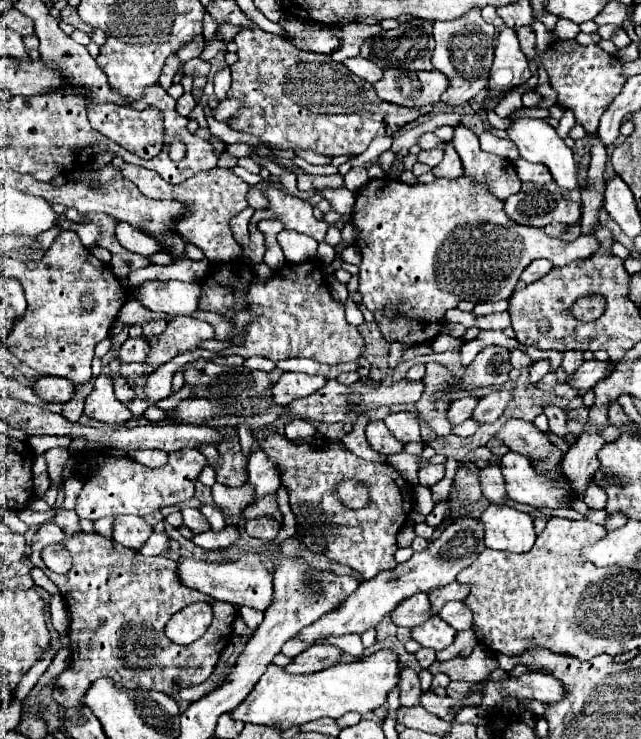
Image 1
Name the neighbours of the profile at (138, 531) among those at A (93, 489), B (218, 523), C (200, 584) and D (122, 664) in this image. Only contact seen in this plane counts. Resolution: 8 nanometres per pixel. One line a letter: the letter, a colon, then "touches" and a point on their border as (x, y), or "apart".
A: touches (128, 514)
B: apart
C: apart
D: touches (123, 545)

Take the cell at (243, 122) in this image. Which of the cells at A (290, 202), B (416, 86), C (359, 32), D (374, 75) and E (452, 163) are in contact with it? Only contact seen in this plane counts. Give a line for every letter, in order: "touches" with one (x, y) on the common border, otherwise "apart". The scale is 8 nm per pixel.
A: apart
B: touches (398, 103)
C: touches (335, 60)
D: touches (357, 75)
E: apart

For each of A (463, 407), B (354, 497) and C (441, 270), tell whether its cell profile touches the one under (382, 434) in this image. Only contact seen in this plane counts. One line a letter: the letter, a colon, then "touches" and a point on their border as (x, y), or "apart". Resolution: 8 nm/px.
A: apart
B: apart
C: apart

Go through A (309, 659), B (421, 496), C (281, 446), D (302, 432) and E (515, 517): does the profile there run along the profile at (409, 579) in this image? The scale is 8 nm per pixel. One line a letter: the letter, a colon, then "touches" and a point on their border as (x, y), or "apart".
A: touches (303, 651)
B: apart
C: touches (379, 573)
D: apart
E: touches (483, 532)

